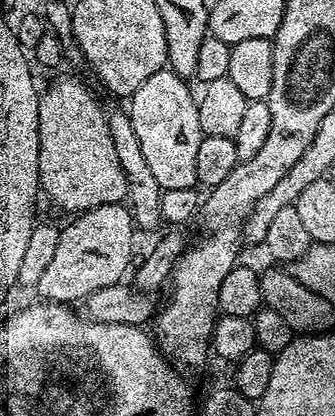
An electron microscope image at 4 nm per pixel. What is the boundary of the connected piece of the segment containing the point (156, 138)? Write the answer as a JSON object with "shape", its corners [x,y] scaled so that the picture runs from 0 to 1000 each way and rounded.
{"shape":[[[496,161],[463,171],[463,180],[451,180],[451,190],[436,190],[427,209],[415,209],[415,219],[403,219],[379,243],[391,305],[403,305],[403,325],[427,361],[427,382],[439,382],[439,392],[463,421],[463,440],[475,440],[484,457],[570,452],[591,442],[582,389],[594,382],[594,344],[606,322],[594,305],[588,236],[579,216],[564,216],[564,202],[567,197],[555,188]]]}

